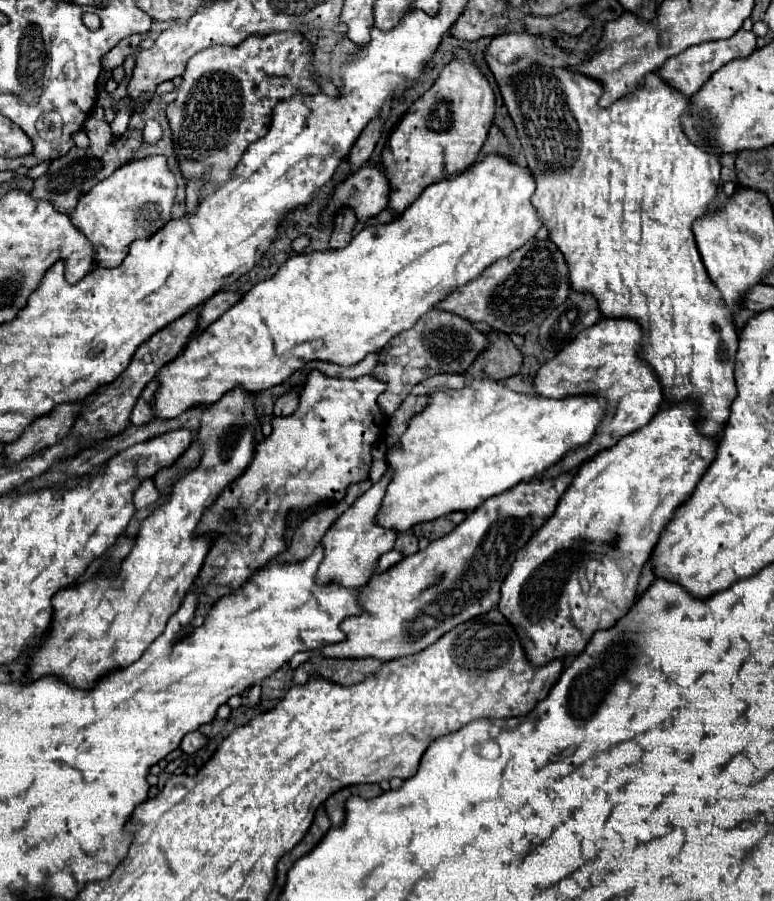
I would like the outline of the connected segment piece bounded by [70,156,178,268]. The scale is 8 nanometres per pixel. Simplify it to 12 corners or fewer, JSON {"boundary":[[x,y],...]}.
{"boundary":[[166,156],[120,166],[78,200],[72,222],[100,266],[170,220]]}

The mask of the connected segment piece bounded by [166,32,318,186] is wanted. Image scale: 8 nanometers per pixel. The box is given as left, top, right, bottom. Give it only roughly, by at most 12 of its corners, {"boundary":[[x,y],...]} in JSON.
{"boundary":[[300,32],[194,54],[168,104],[186,180],[226,182],[316,94]]}

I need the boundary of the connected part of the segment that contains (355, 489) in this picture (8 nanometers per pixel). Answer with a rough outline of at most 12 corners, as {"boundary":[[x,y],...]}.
{"boundary":[[352,484],[344,502],[352,504],[372,484]]}

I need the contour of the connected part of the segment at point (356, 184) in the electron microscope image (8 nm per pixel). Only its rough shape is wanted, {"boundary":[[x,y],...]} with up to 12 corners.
{"boundary":[[364,166],[336,186],[326,212],[346,202],[358,220],[388,206],[390,182],[378,166]]}

